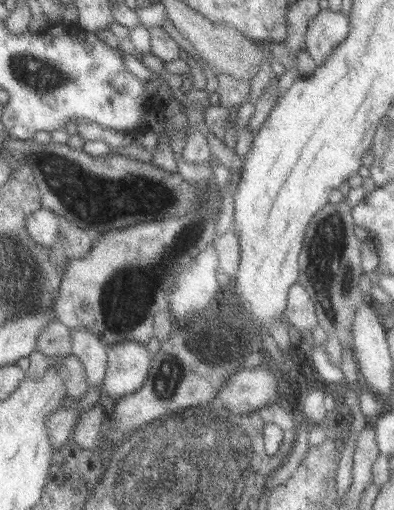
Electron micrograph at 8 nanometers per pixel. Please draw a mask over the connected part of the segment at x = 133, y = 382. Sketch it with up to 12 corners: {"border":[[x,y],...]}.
{"border":[[144,344],[107,346],[100,386],[109,404],[137,391],[151,359]]}

